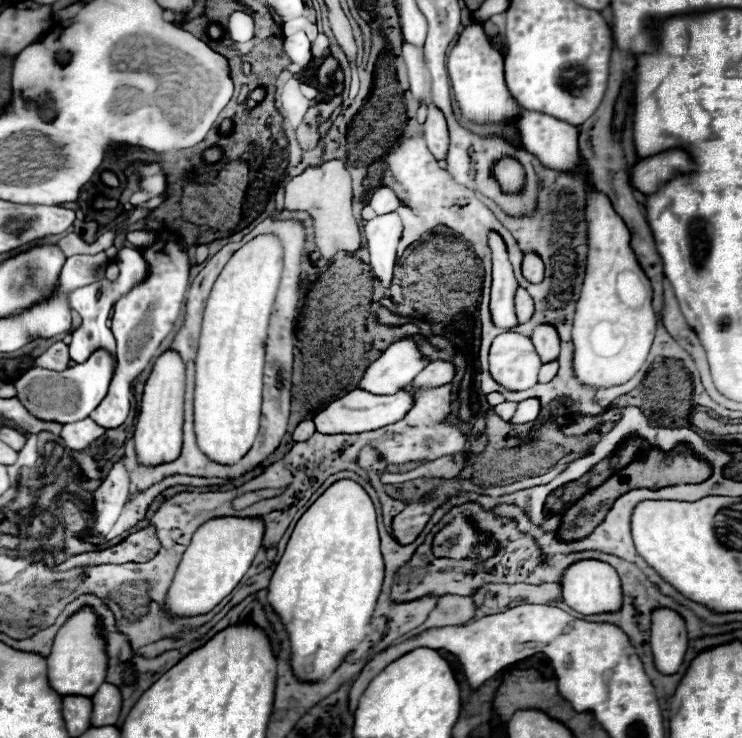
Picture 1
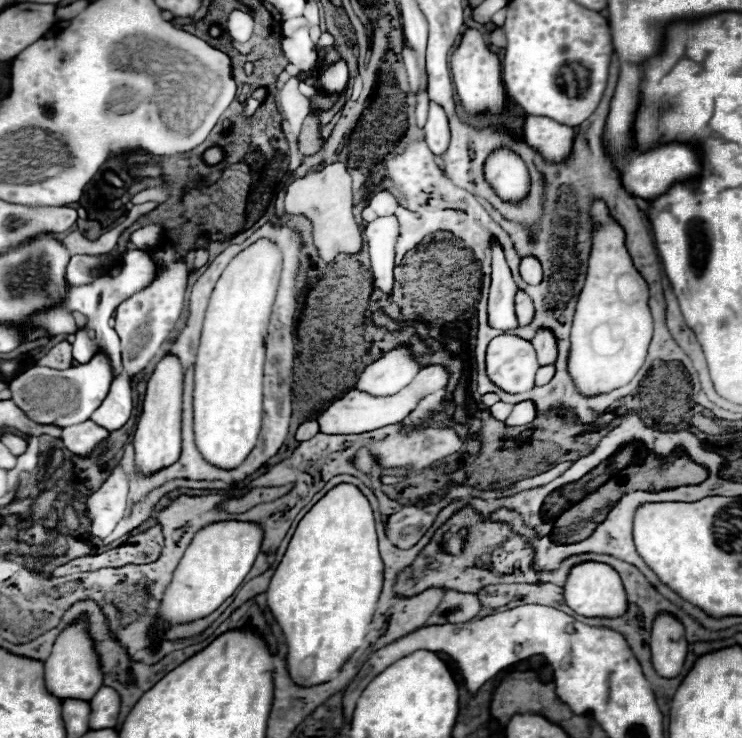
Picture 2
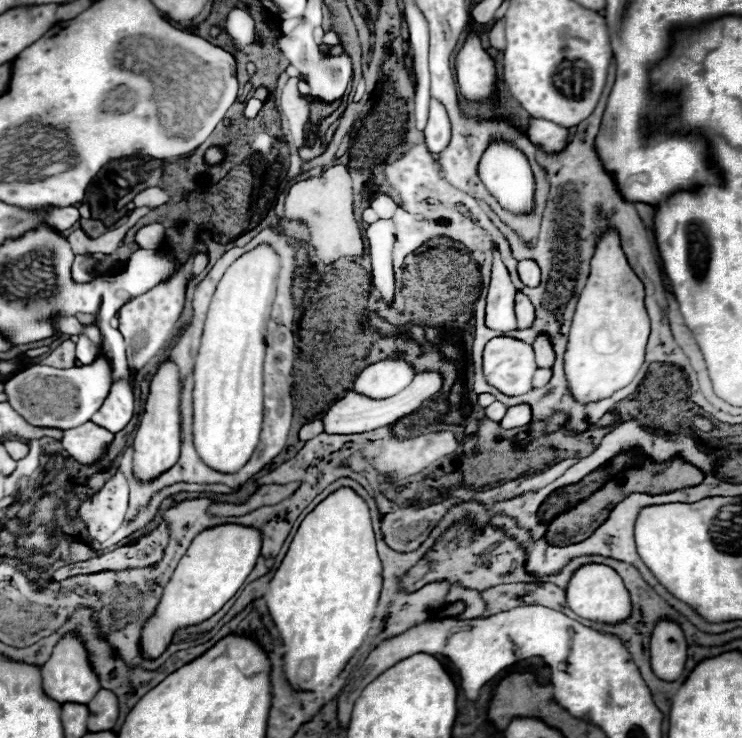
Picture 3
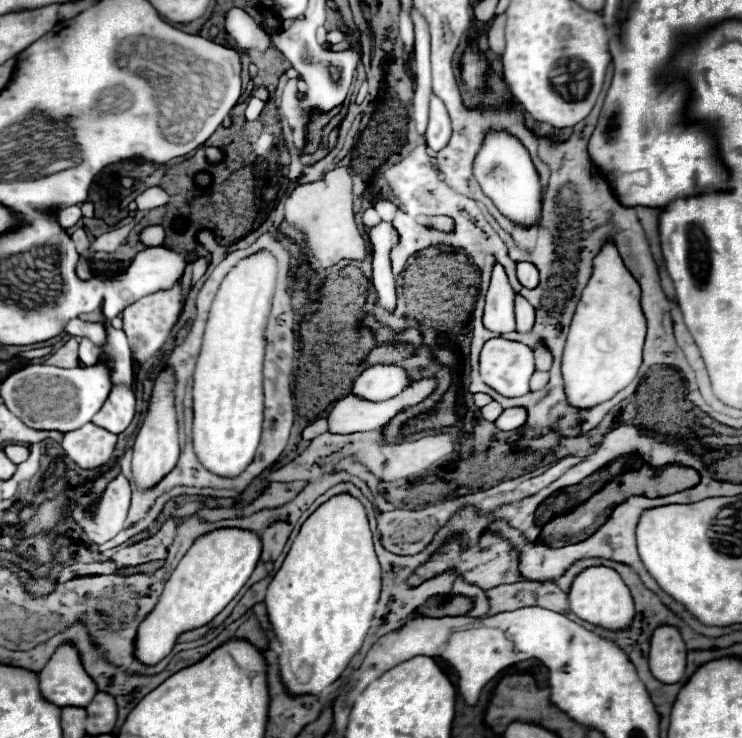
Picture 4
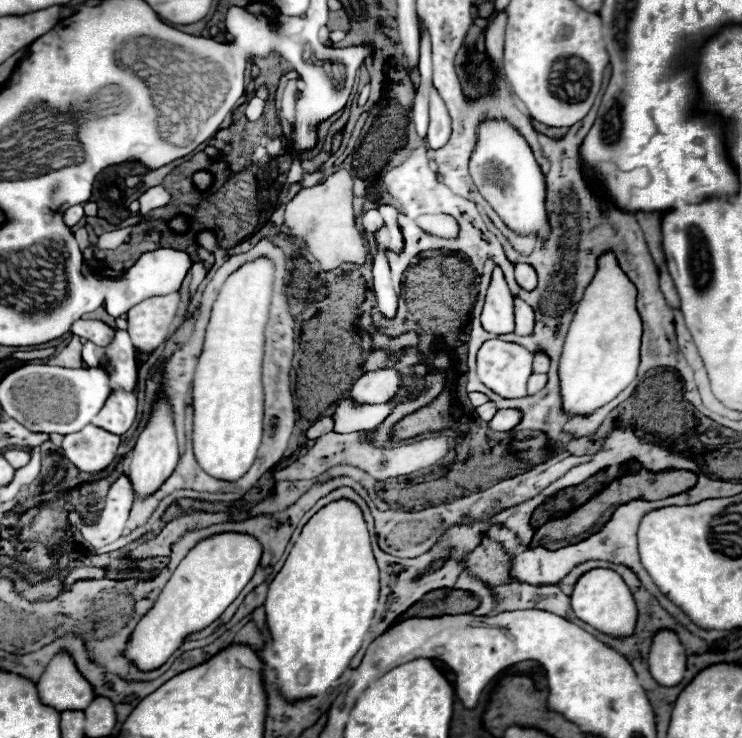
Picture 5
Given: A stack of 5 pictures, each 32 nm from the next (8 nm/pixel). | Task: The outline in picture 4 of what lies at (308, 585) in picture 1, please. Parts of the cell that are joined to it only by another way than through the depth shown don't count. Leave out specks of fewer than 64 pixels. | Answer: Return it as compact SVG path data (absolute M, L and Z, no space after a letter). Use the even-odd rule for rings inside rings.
M352 494L332 496L318 506L300 526L282 568L266 590L266 610L280 642L278 668L286 688L292 694L316 694L330 686L348 666L350 658L360 650L380 596L380 562L374 552L374 538L364 504Z

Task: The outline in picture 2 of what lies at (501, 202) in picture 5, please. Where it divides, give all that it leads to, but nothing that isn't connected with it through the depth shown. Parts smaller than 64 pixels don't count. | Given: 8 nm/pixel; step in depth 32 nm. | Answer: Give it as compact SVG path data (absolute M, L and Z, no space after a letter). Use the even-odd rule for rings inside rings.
M500 150L486 162L486 180L502 198L524 198L530 188L530 178L518 154Z

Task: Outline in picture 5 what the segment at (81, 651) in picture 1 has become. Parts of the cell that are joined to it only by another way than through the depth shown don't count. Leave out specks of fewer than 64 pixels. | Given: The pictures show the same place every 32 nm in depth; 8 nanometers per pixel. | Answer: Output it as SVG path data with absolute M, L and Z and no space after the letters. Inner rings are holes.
M58 652L38 682L40 700L56 710L86 710L94 698L92 684L80 674L72 656Z

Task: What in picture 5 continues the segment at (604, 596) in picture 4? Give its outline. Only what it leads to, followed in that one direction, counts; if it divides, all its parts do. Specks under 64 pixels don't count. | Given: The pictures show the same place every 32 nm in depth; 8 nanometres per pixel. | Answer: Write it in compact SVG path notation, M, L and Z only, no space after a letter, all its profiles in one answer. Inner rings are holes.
M594 568L594 570L588 570L586 574L582 574L582 578L578 578L578 582L570 594L570 604L572 604L572 612L580 620L588 622L590 626L594 626L596 630L600 630L604 634L628 636L634 630L638 610L632 600L632 594L626 588L624 580L608 568Z

